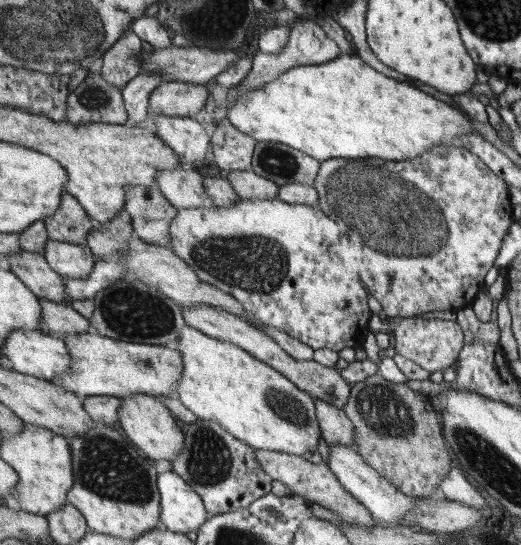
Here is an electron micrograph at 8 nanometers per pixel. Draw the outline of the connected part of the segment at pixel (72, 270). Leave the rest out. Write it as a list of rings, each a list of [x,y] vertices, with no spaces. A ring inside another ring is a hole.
[[[49,240],[41,250],[47,266],[63,280],[85,280],[91,274],[91,266],[97,258],[93,258],[87,246],[75,246],[67,242]]]

